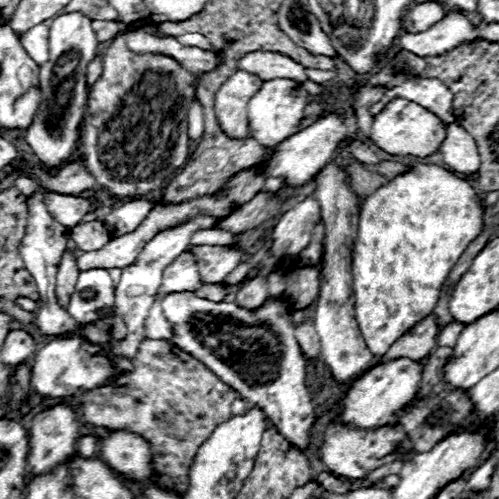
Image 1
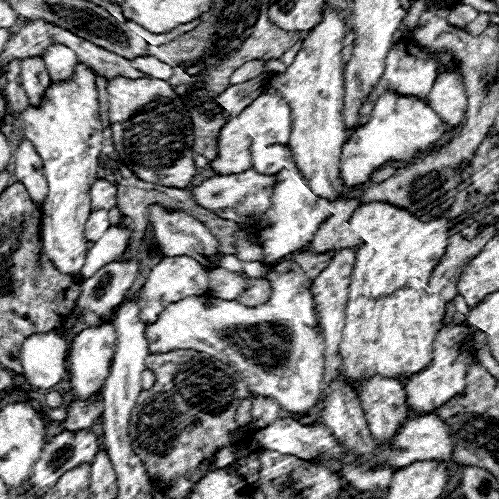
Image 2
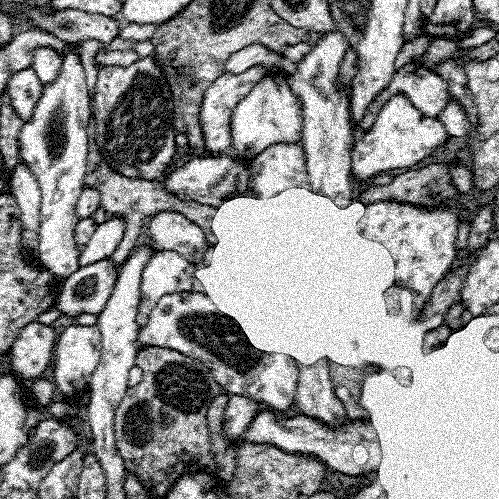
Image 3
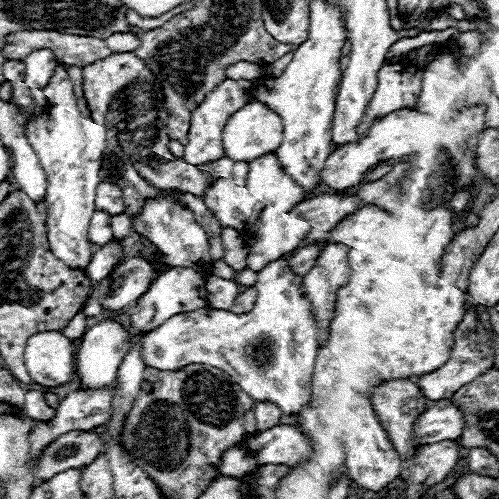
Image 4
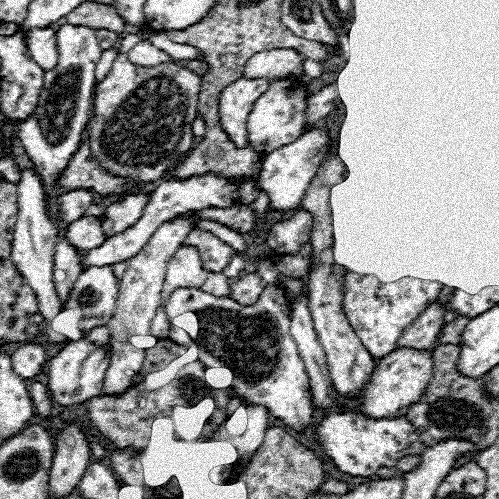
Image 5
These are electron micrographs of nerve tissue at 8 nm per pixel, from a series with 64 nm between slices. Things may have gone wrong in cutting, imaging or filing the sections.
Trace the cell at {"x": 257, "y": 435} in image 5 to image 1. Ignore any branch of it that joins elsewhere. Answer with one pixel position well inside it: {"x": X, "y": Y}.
{"x": 222, "y": 466}

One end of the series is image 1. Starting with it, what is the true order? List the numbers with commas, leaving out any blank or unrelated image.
1, 5, 3, 2, 4

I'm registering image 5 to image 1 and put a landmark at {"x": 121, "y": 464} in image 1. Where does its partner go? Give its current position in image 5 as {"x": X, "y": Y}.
{"x": 126, "y": 471}

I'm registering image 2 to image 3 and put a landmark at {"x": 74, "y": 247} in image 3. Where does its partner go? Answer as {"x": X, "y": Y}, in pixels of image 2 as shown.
{"x": 83, "y": 248}

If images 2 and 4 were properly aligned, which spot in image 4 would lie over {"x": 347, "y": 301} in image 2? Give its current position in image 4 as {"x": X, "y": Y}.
{"x": 336, "y": 305}

